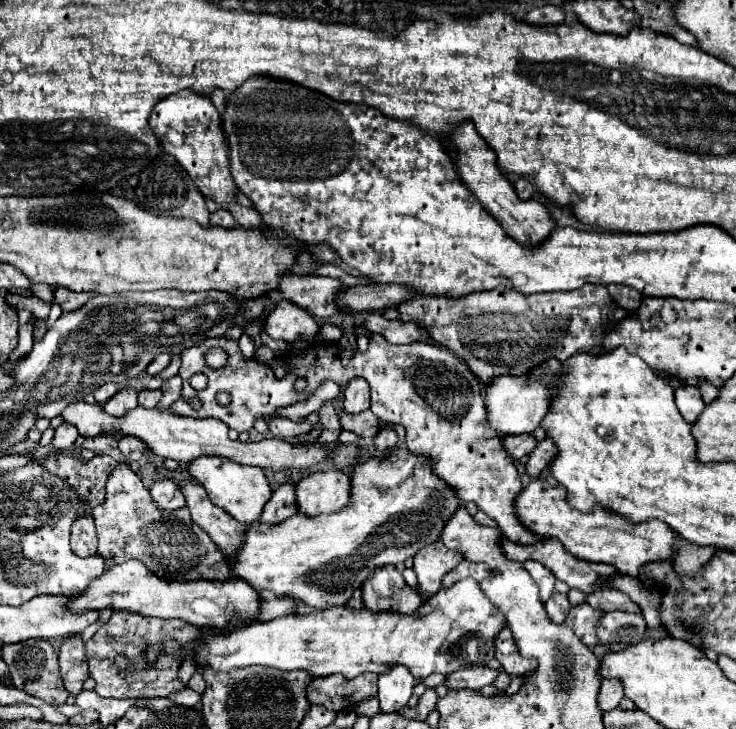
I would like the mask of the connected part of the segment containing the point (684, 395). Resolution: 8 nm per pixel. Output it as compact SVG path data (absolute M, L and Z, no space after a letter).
M687 385L675 389L675 403L677 403L683 419L689 423L693 423L697 419L697 415L705 409L701 393L695 387L687 387Z

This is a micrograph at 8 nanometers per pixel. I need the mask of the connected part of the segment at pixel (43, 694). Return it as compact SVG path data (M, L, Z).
M25 641L19 645L5 645L3 649L3 659L9 665L11 671L11 685L17 689L23 689L31 697L39 697L49 705L63 705L69 697L69 693L63 687L63 679L59 673L59 661L55 647L49 641Z

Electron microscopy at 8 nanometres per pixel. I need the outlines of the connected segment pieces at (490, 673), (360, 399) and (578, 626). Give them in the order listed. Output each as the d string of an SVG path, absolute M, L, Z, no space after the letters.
M491 667L463 669L463 671L447 675L447 687L449 689L479 689L485 685L493 685L499 673L501 669L491 669Z
M361 377L351 379L345 393L343 393L343 409L349 413L361 413L369 409L369 385Z
M583 603L579 607L571 607L565 625L571 627L575 631L575 635L587 645L587 647L595 647L599 643L599 639L591 639L595 637L595 625L601 619L601 613L591 609L591 605Z

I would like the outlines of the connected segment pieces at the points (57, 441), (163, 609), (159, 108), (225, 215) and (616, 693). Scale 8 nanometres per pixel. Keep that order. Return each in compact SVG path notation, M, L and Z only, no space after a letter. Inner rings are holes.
M63 423L63 425L59 425L59 427L55 429L53 447L55 447L55 449L69 449L69 447L73 447L77 435L79 435L79 431L75 429L75 425Z
M127 561L121 565L115 565L111 571L105 571L99 579L95 579L83 593L73 595L71 609L85 611L85 609L105 609L111 607L115 611L133 611L147 617L159 617L159 619L183 619L195 627L227 627L233 617L237 615L243 623L251 623L259 615L261 597L251 589L243 579L225 579L225 581L163 581L163 577L155 577L141 561Z
M184 89L160 100L149 117L149 127L159 137L161 149L173 155L205 197L225 205L235 199L237 187L229 173L229 147L221 133L221 117L209 97L199 97Z
M219 209L215 213L211 213L211 225L221 225L221 227L237 227L237 221L233 219L233 215L227 209Z
M603 679L601 683L601 691L599 691L599 707L603 711L611 711L619 705L619 701L623 699L623 685L619 685L619 681L607 681Z

